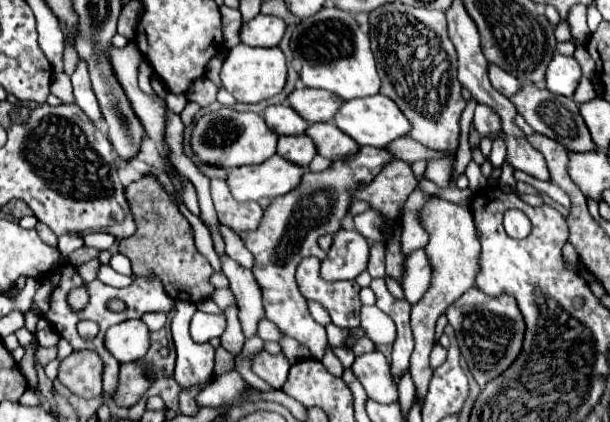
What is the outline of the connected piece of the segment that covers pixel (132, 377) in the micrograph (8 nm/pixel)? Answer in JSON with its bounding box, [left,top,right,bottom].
[114,364,152,406]

